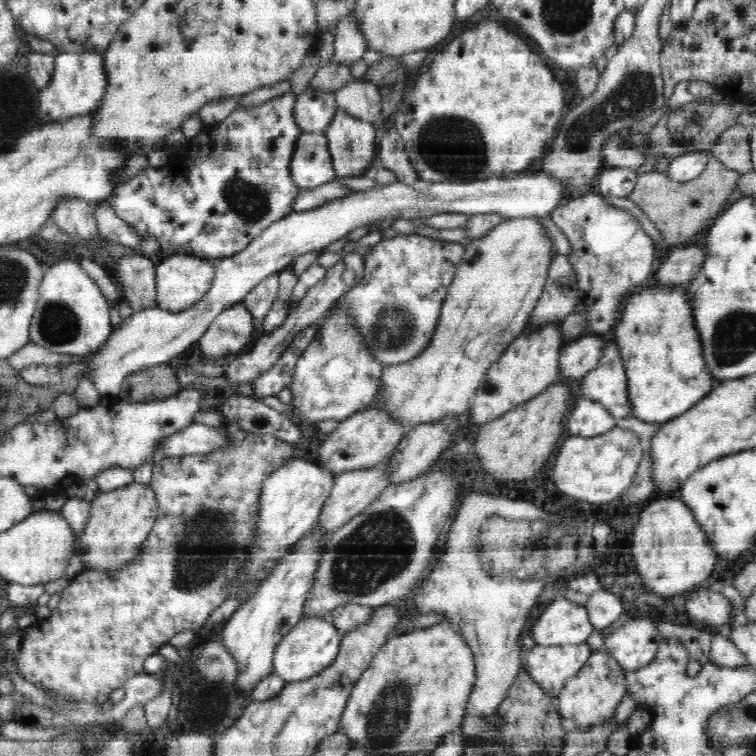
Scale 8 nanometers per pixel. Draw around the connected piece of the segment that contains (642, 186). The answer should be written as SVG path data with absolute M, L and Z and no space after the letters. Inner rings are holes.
M711 155L701 176L684 182L670 179L666 171L658 172L654 169L650 172L638 172L636 186L628 198L649 216L656 228L662 232L668 246L678 246L686 244L696 232L711 225L722 213L728 205L728 198L735 192L740 176L740 173L728 169Z

